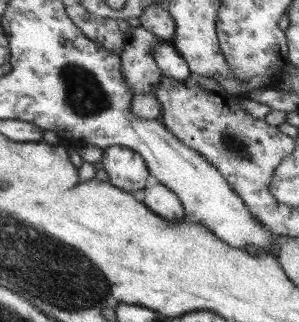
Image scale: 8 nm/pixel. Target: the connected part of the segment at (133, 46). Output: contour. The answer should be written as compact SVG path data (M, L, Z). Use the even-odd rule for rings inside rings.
M129 26L124 34L124 49L120 57L122 73L132 95L136 92L156 91L156 84L164 75L156 65L152 49L158 43L167 42L142 26Z

